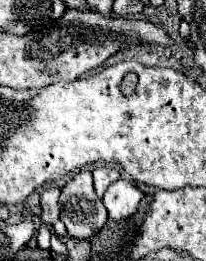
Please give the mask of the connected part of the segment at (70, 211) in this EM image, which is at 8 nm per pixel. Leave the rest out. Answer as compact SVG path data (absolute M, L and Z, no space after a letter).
M81 170L61 190L61 220L73 238L89 238L107 222L107 210L93 190L91 172Z

